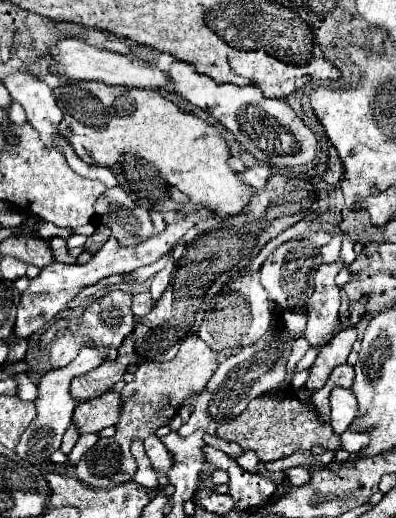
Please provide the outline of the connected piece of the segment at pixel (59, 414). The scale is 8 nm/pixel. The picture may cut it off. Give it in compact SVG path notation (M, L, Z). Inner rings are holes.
M82 348L82 352L76 356L76 360L72 360L68 366L48 370L46 374L40 376L38 396L34 400L38 414L32 420L32 424L26 428L26 432L22 434L22 438L20 438L18 446L16 446L18 456L28 460L30 464L38 464L38 462L48 460L50 454L60 448L62 436L68 430L68 426L72 424L72 412L76 408L76 402L70 396L70 382L72 382L72 378L82 376L82 374L98 368L100 364L102 364L102 360L98 360L98 352L94 352L94 348Z

